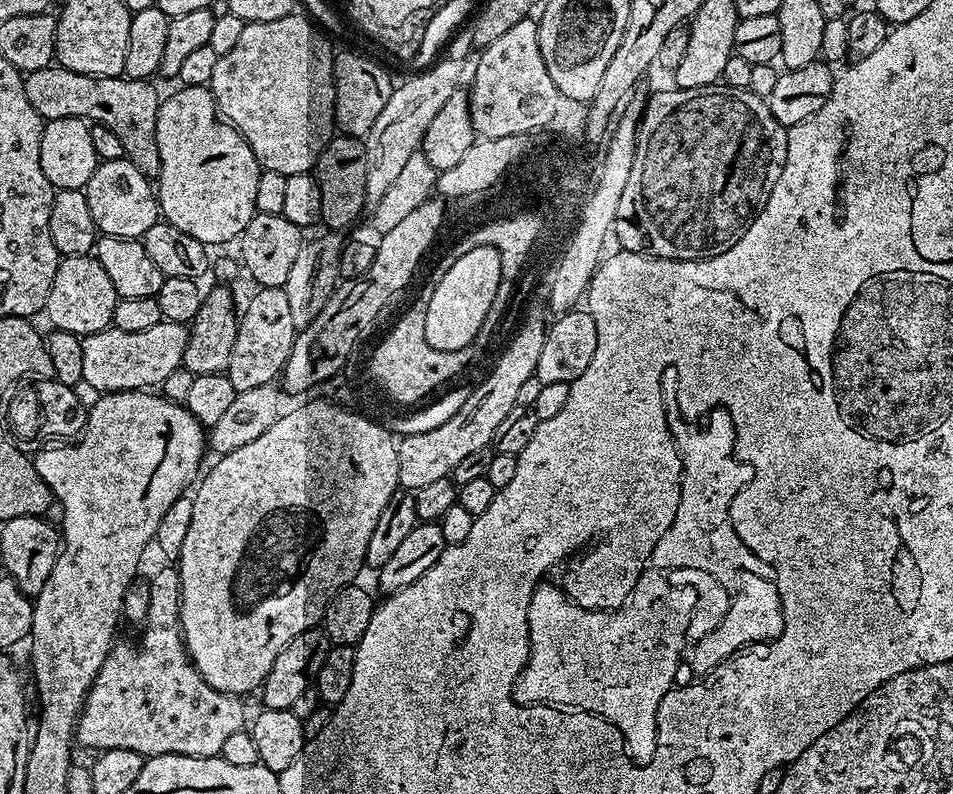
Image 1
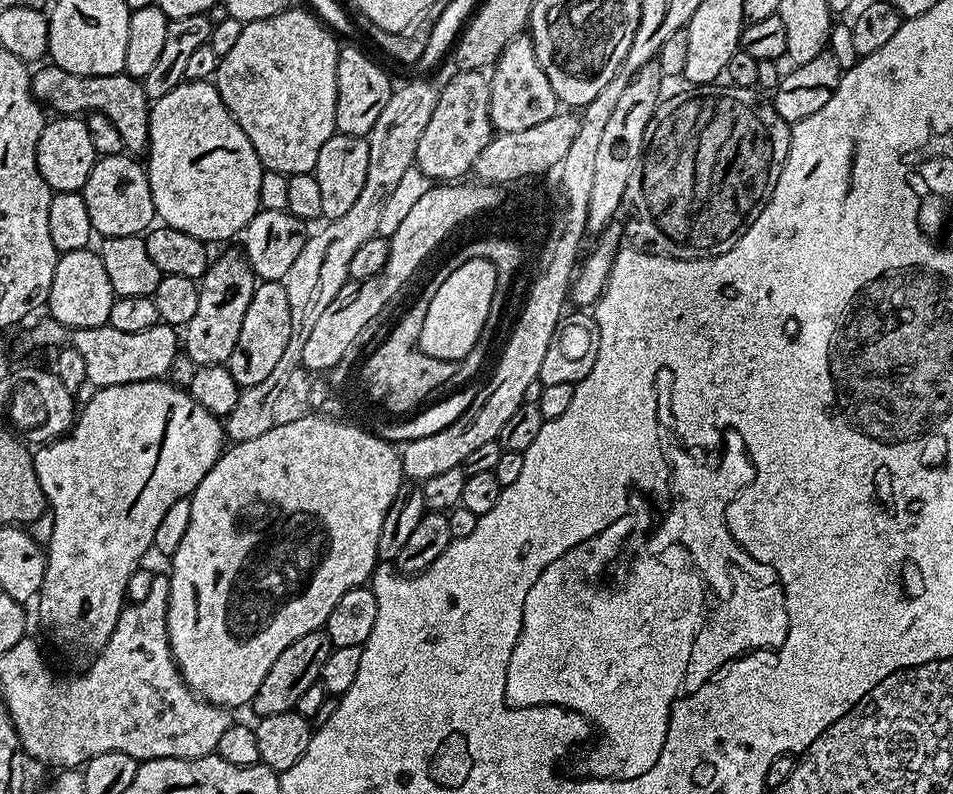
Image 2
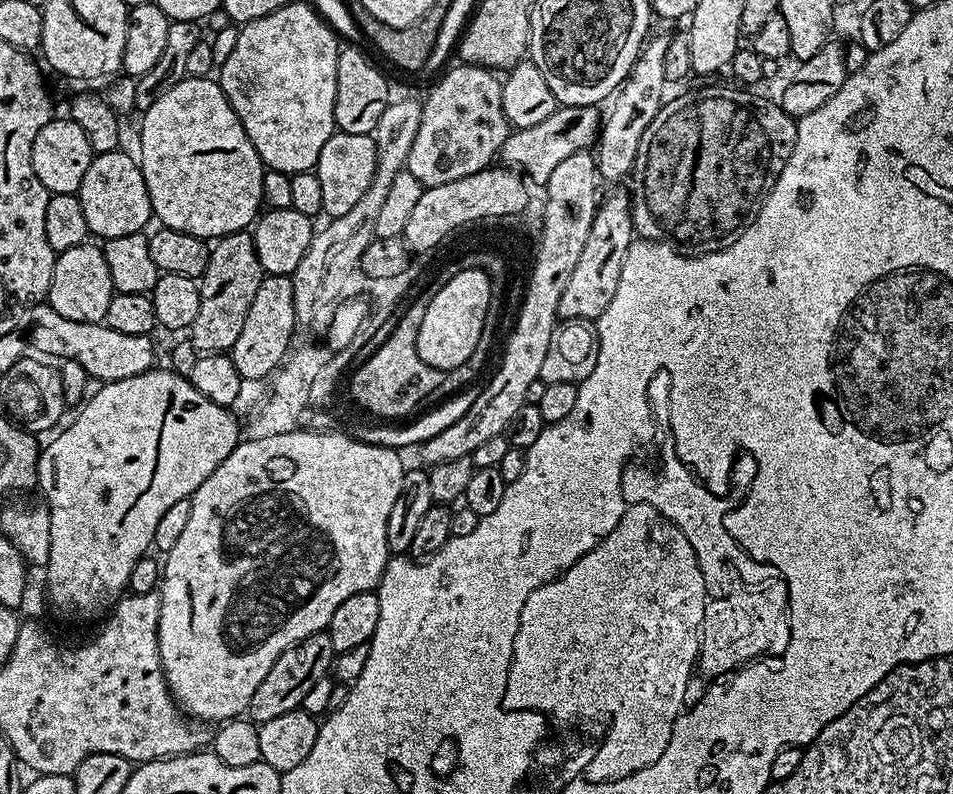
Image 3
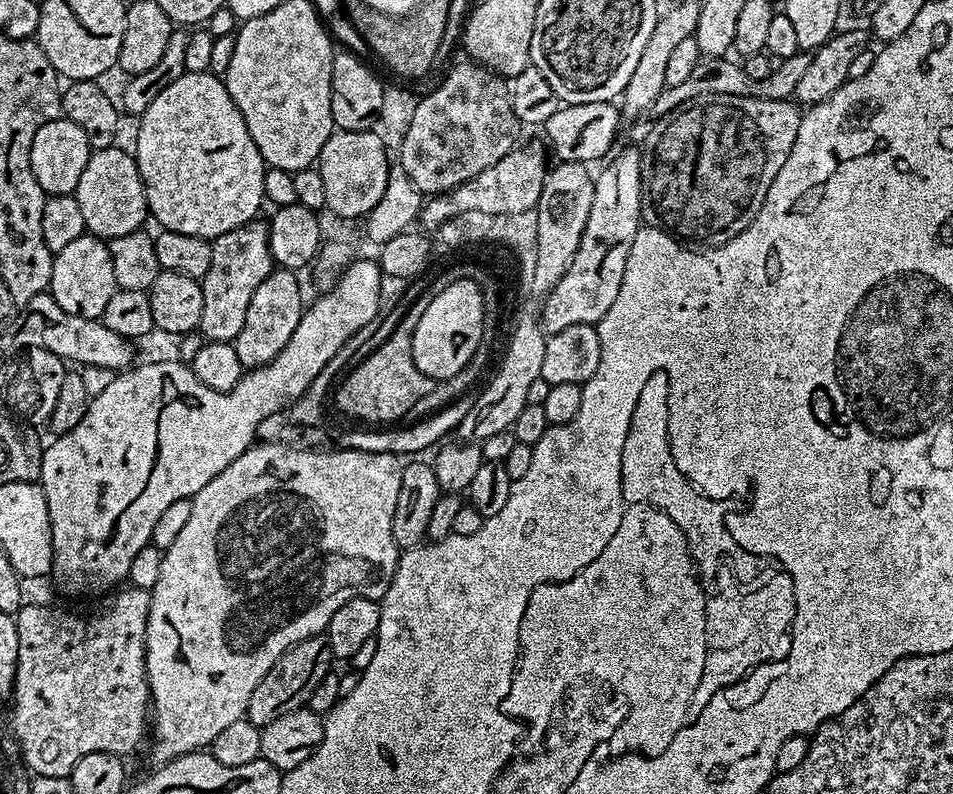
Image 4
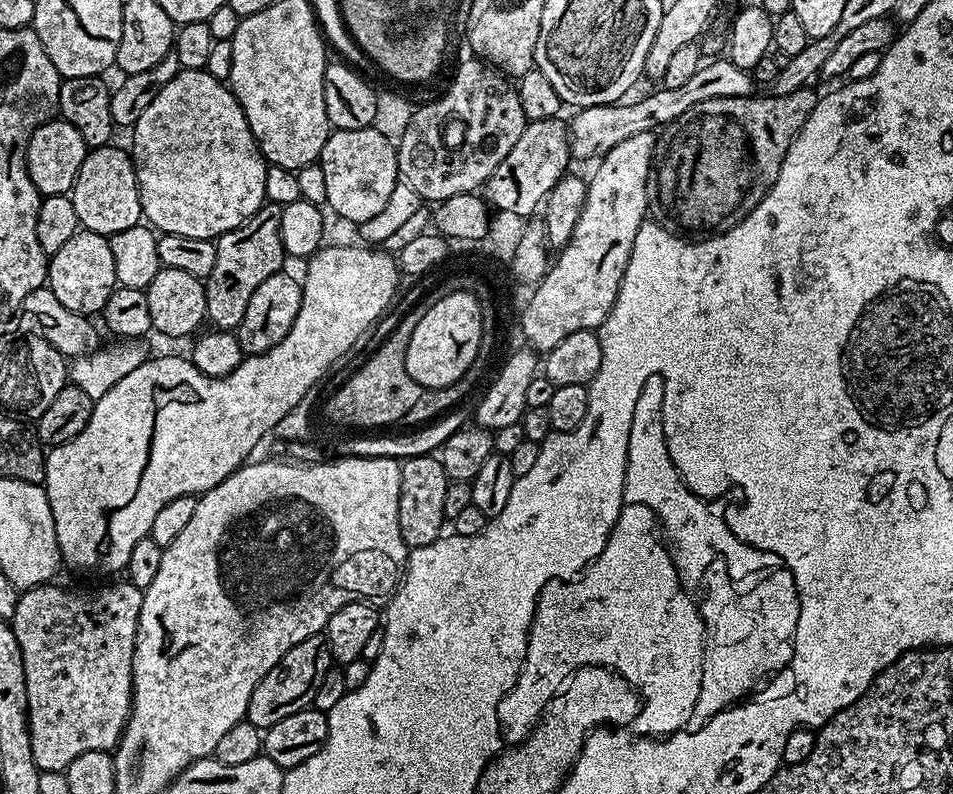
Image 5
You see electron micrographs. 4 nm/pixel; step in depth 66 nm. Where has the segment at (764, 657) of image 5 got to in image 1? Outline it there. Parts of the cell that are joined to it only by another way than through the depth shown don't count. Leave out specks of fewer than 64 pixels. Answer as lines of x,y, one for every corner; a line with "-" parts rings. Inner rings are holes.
753,570
750,574
742,574
738,581
740,589
734,592
730,606
726,610
726,618
722,618
720,625
706,638
695,641
690,648
692,664
690,668
697,677
703,678
720,666
729,656
748,647
749,644
762,644
775,640
784,629
784,615
782,602
776,589
775,579
759,576
759,571

